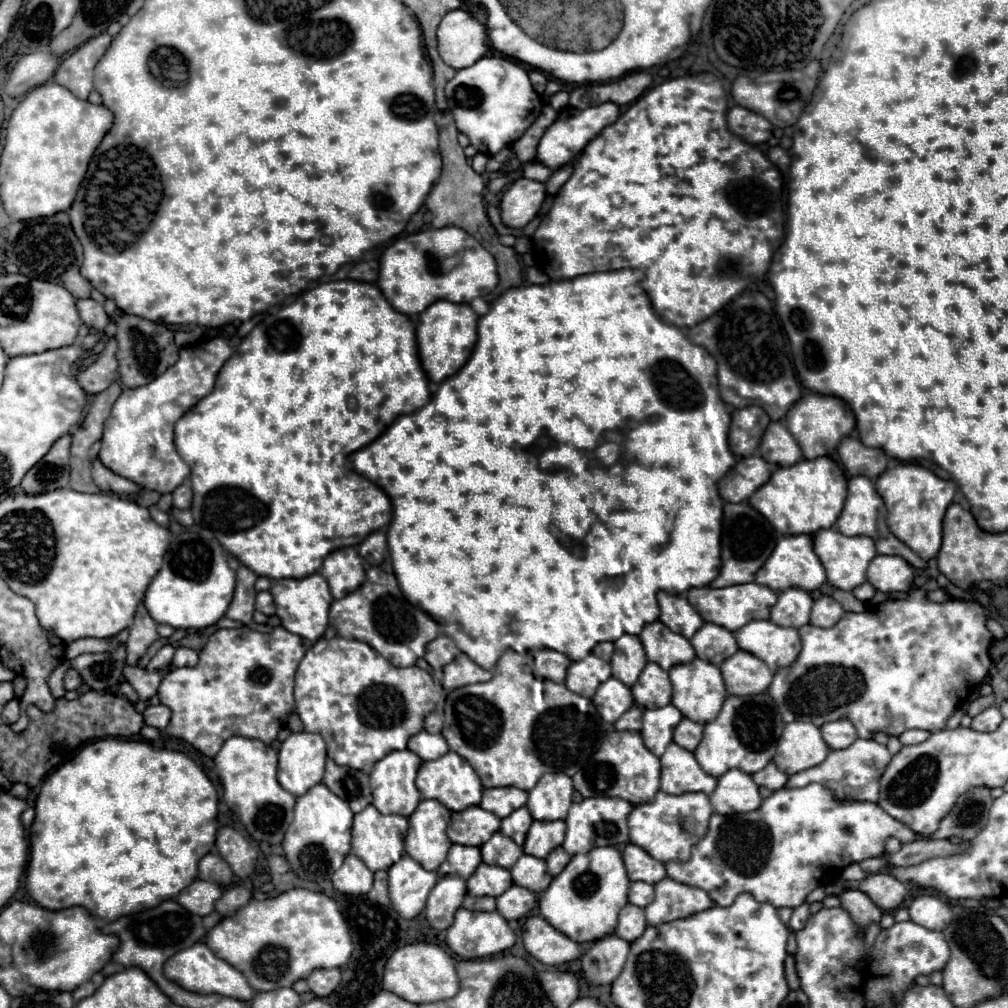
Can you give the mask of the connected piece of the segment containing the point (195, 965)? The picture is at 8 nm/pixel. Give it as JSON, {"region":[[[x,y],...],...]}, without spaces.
{"region":[[[202,942],[176,952],[176,956],[172,956],[168,960],[164,972],[172,982],[180,984],[182,988],[186,988],[190,992],[220,994],[220,996],[228,996],[228,998],[236,998],[236,1000],[244,1000],[244,1002],[252,1000],[252,996],[254,996],[254,988],[248,984],[246,976],[242,972],[238,972],[234,966],[230,966],[228,962],[216,958],[212,954],[212,950]]]}

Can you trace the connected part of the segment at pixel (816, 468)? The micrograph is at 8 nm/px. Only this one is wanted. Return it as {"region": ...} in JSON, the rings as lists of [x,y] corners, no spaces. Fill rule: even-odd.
{"region":[[[830,456],[802,460],[792,468],[776,468],[772,478],[750,496],[750,504],[782,536],[816,534],[820,528],[832,528],[836,524],[840,508],[844,508],[846,482],[846,472]]]}

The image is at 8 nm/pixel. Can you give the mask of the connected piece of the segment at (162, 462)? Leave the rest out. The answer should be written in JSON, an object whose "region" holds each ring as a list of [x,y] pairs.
{"region":[[[212,338],[204,344],[182,348],[180,360],[152,380],[152,384],[124,390],[104,424],[100,462],[142,488],[172,494],[190,476],[188,464],[184,464],[174,446],[174,424],[212,392],[218,372],[232,354],[234,350],[222,338]]]}

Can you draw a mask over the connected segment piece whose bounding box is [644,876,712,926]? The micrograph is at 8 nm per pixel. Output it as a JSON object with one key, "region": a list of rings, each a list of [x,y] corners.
{"region":[[[668,876],[664,880],[660,880],[654,886],[654,890],[656,890],[656,896],[654,896],[652,904],[648,904],[644,908],[646,920],[652,926],[660,926],[664,922],[692,916],[692,914],[708,910],[712,906],[712,900],[704,890],[680,884]]]}

